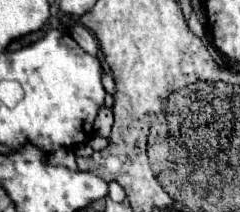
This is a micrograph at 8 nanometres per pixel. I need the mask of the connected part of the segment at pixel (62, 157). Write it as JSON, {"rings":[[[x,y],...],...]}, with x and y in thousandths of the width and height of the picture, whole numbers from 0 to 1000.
{"rings":[[[238,703],[238,712],[221,712],[204,731],[204,769],[213,778],[263,778],[263,788],[279,788],[296,807],[329,797],[321,769],[313,769],[313,722],[296,703]]]}

